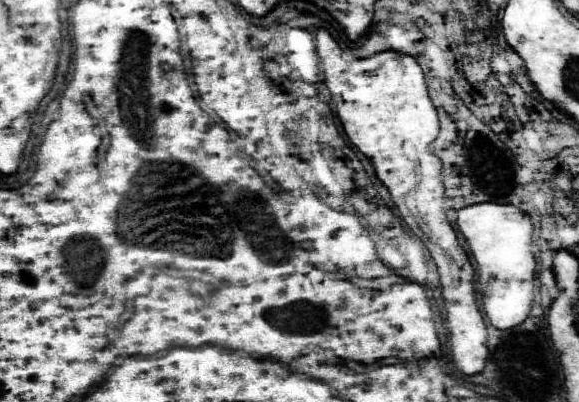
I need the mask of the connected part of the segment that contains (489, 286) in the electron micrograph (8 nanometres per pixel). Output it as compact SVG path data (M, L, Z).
M482 202L466 206L456 218L458 230L464 234L472 256L478 264L478 282L484 302L484 312L492 326L508 330L522 324L534 302L534 270L536 260L532 254L532 222L530 216L510 204Z

